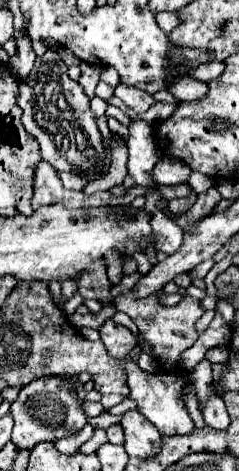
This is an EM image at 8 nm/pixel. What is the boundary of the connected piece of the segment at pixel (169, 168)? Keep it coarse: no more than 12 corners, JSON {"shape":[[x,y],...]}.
{"shape":[[162,156],[154,166],[158,184],[188,182],[192,170]]}

